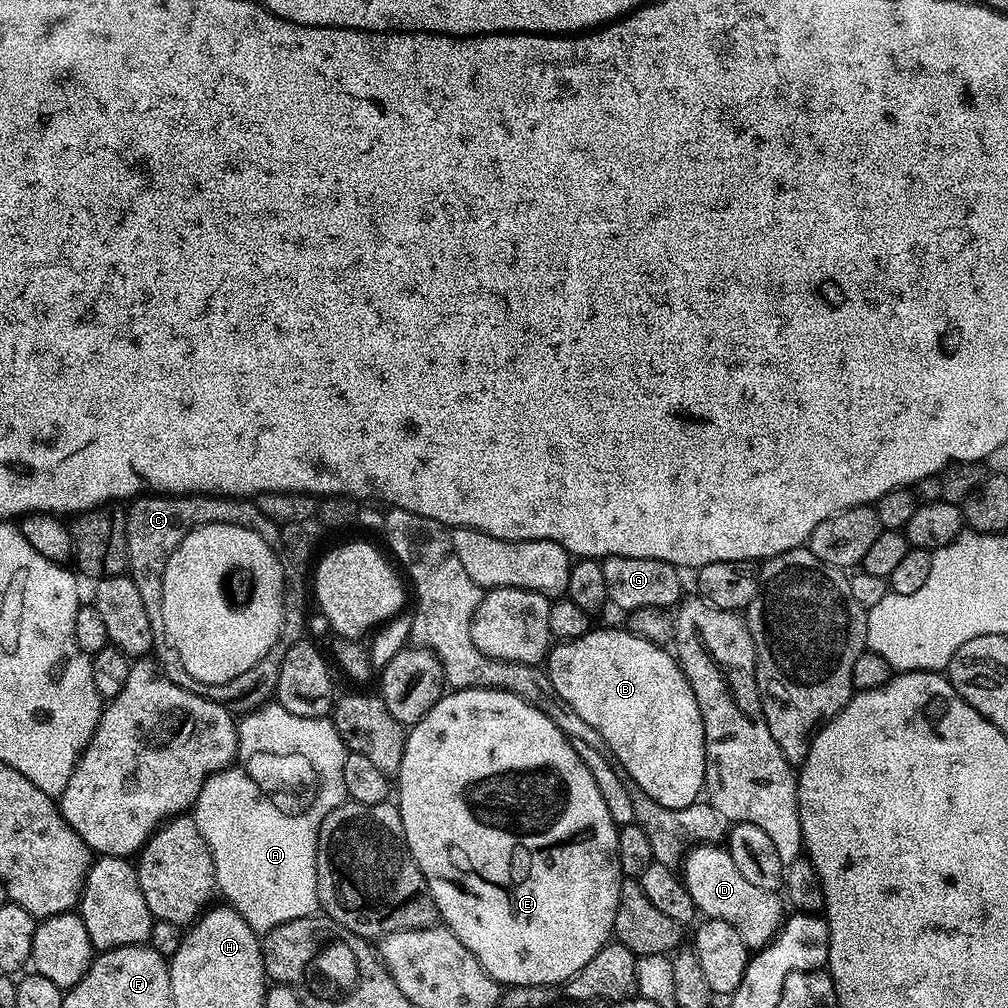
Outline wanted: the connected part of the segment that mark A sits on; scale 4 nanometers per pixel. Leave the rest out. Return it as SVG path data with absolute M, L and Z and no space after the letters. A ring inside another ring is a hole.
M269 702L245 715L238 724L238 762L231 768L224 768L216 772L202 786L196 803L190 815L195 820L198 830L202 830L202 838L206 838L206 846L210 846L210 854L214 858L216 871L216 886L219 895L224 895L227 903L243 918L245 922L257 932L263 934L274 930L274 926L282 926L282 922L290 922L294 918L306 918L317 915L320 908L318 898L318 874L316 873L316 847L318 834L326 814L338 805L345 803L348 791L346 782L342 782L342 762L346 755L344 739L332 724L331 719L319 716L318 718L302 718L298 714L290 714L280 704Z

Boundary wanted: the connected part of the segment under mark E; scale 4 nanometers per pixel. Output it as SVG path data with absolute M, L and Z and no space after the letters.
M458 688L440 697L440 701L417 724L411 725L404 742L402 766L398 773L400 800L398 807L402 830L414 862L422 870L443 927L448 928L478 958L481 964L501 986L563 985L598 954L613 939L614 914L618 910L622 873L618 862L618 834L620 828L610 818L606 801L594 782L594 774L566 746L566 737L549 724L538 709L529 708L522 698L493 688Z

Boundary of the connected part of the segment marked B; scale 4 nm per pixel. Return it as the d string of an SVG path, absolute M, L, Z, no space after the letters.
M593 627L586 634L573 636L563 642L553 643L546 657L546 671L554 690L562 694L562 699L574 706L575 712L584 719L588 725L594 726L602 738L606 738L606 749L611 759L622 769L623 775L645 792L654 802L667 808L685 808L697 803L704 792L704 775L706 774L706 742L704 741L704 727L702 714L698 710L698 698L694 698L694 690L690 690L690 682L680 668L680 662L667 647L646 642L646 638L638 638L633 632L620 628Z

